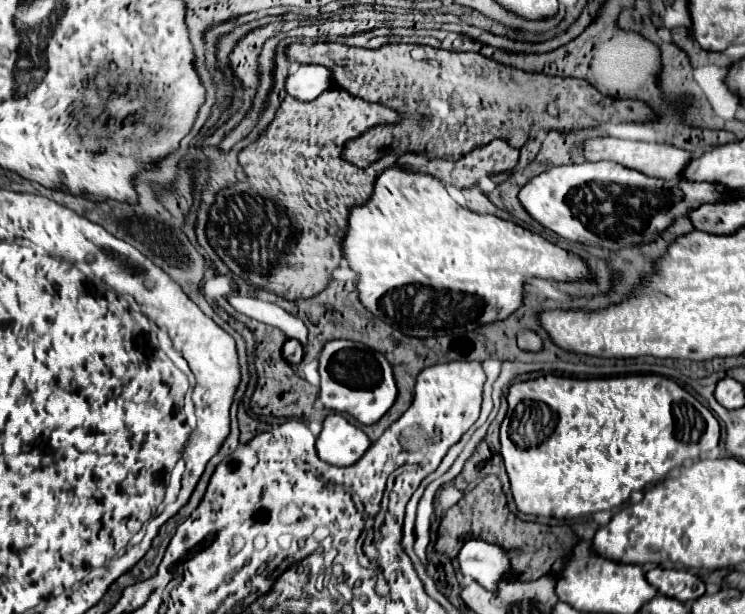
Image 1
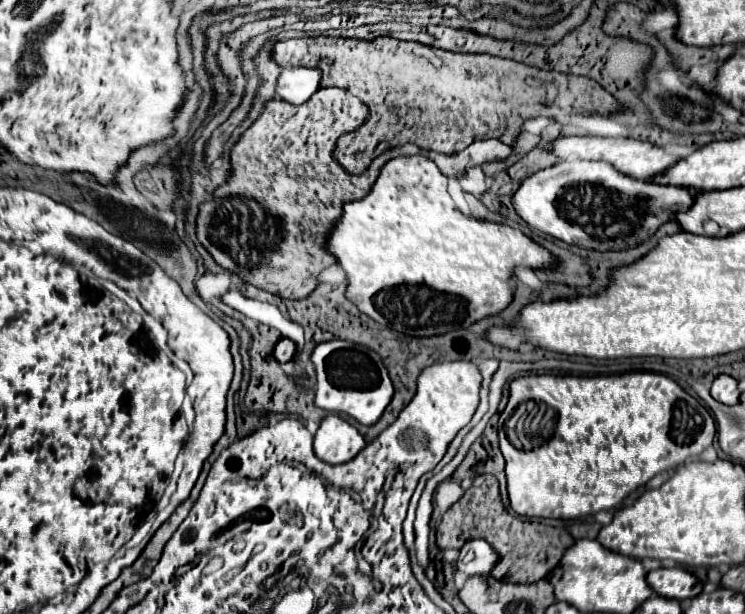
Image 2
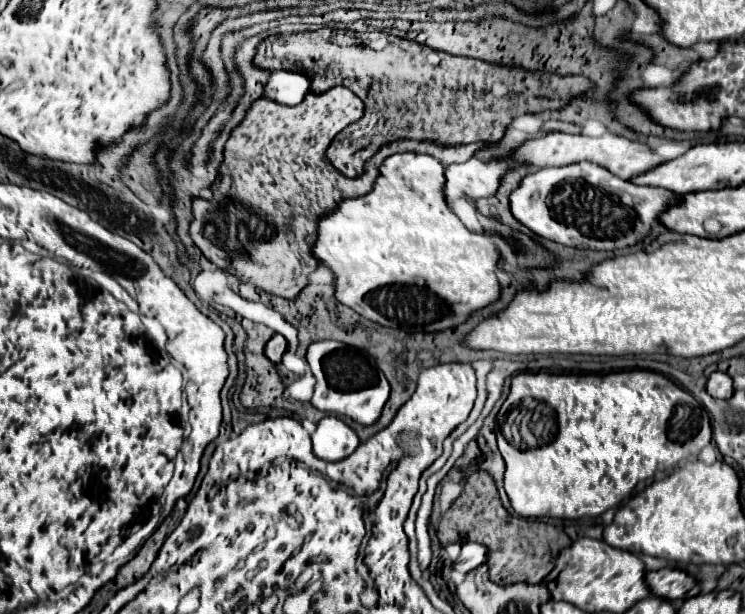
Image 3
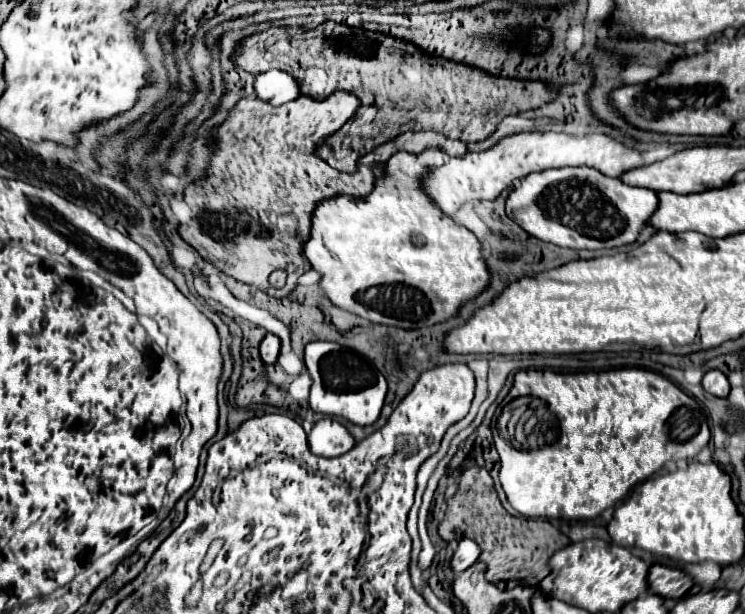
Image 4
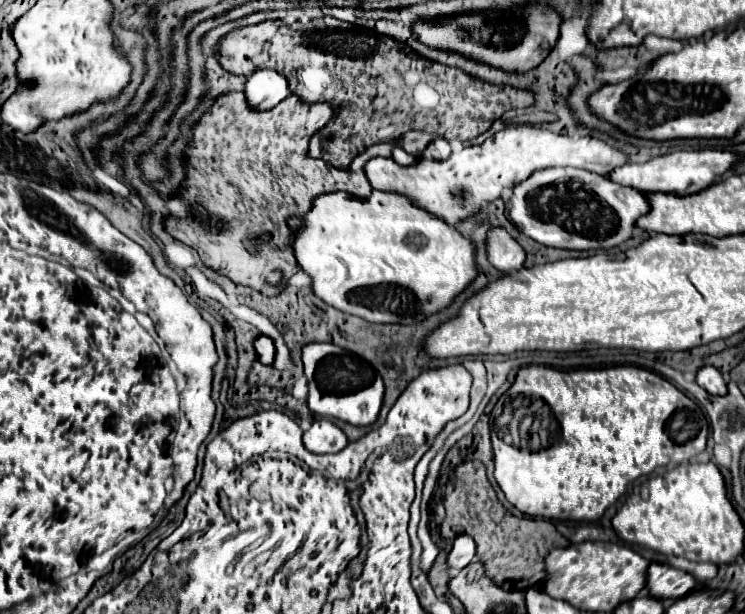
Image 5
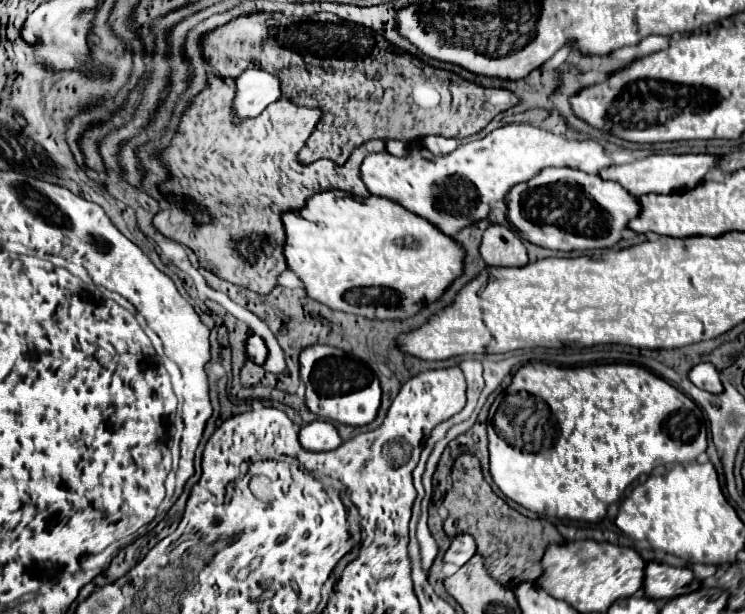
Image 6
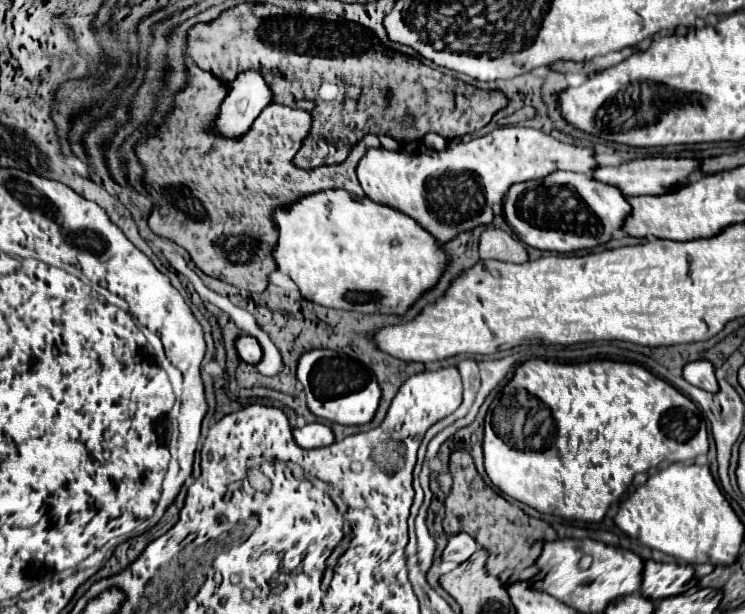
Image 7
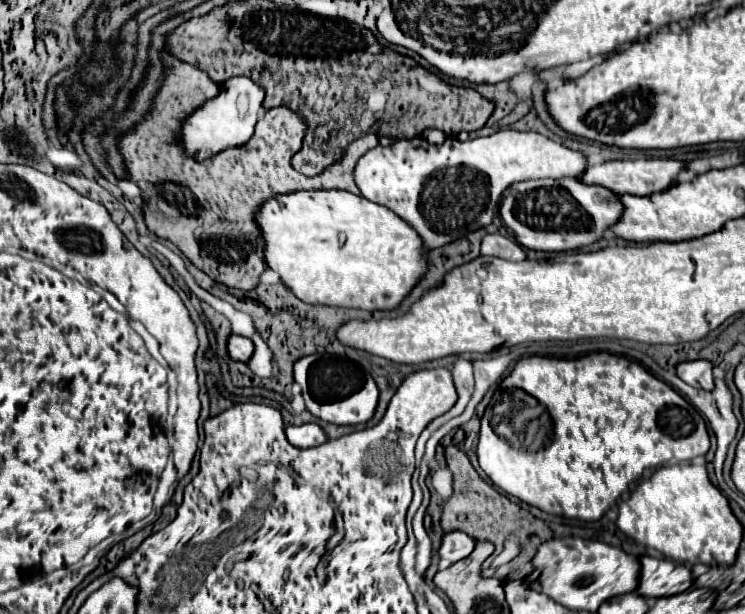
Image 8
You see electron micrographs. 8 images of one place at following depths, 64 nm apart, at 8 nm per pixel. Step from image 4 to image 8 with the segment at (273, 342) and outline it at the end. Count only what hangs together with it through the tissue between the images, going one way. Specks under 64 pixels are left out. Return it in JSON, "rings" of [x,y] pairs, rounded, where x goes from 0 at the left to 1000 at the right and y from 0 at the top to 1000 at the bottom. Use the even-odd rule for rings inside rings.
{"rings":[[[311,547],[311,550],[309,550],[306,573],[309,573],[309,583],[322,586],[322,590],[330,590],[330,586],[336,586],[336,583],[338,583],[341,560],[338,560],[338,554],[333,554],[333,550],[325,550],[325,547]]]}

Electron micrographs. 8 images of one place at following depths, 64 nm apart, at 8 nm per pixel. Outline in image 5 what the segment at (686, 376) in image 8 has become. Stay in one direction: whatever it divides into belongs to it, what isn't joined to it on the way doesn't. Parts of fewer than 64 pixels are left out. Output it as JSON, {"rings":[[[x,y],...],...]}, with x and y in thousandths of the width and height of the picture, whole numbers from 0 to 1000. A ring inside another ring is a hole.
{"rings":[[[945,596],[945,599],[940,599],[940,606],[937,606],[937,612],[934,612],[934,622],[937,622],[937,629],[942,629],[948,638],[961,642],[961,645],[972,645],[972,642],[977,638],[969,609],[966,609],[958,596]]]}

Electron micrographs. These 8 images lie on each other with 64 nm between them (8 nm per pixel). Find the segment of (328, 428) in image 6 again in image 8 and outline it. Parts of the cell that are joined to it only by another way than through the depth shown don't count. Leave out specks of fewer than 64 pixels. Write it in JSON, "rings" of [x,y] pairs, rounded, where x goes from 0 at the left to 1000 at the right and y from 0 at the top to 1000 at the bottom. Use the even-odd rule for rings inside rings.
{"rings":[[[405,691],[405,694],[389,694],[384,697],[387,720],[397,730],[421,730],[440,717],[438,704],[427,691]]]}

